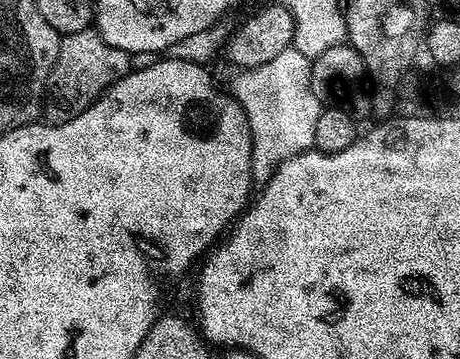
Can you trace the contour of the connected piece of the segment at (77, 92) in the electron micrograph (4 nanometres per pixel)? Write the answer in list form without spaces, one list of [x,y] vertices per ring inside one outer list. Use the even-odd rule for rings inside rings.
[[[96,29],[64,35],[47,87],[51,98],[53,94],[54,108],[62,114],[60,117],[65,120],[74,118],[98,102],[106,90],[110,90],[119,79],[129,73],[130,57],[128,50],[120,50],[107,44],[107,40],[103,40],[103,36]]]

